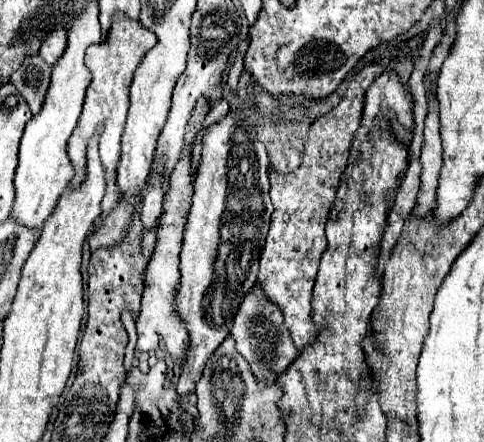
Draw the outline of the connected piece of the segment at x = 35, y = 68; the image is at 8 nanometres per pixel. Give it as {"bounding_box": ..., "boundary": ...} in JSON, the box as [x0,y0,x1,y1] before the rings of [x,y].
{"bounding_box":[9,55,51,113],"boundary":[[[31,55],[9,77],[9,83],[13,83],[19,89],[21,97],[25,97],[25,101],[33,113],[39,113],[39,109],[43,105],[43,99],[45,99],[45,93],[49,87],[49,75],[51,75],[51,69],[41,59],[41,55]]]}

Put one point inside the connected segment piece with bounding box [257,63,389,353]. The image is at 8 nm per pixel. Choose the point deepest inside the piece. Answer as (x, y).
(304, 200)

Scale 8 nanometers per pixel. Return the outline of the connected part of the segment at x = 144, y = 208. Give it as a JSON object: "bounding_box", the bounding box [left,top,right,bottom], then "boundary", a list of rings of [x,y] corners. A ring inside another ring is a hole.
{"bounding_box":[141,181,161,229],"boundary":[[[153,181],[153,187],[151,187],[151,191],[145,195],[145,199],[143,199],[143,205],[141,205],[141,221],[143,221],[143,225],[145,225],[145,229],[149,229],[155,221],[157,221],[157,217],[161,215],[161,189],[159,189],[159,185],[157,185],[157,181]]]}

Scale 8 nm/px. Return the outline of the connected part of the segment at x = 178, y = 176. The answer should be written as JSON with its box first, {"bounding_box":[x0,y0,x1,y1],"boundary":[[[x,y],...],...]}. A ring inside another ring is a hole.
{"bounding_box":[135,151,193,367],"boundary":[[[187,151],[185,159],[181,159],[177,163],[177,167],[171,175],[171,189],[165,197],[165,213],[161,215],[161,221],[159,221],[157,247],[155,247],[155,253],[153,253],[149,265],[147,265],[147,271],[145,271],[145,289],[143,289],[141,313],[136,319],[138,339],[135,349],[152,354],[163,344],[177,367],[181,367],[181,361],[185,361],[185,351],[189,351],[189,333],[187,333],[185,325],[181,323],[181,315],[177,313],[175,295],[177,295],[177,283],[179,283],[179,277],[181,277],[181,273],[179,273],[179,251],[181,251],[181,243],[183,243],[183,227],[185,227],[187,211],[191,207],[191,193],[193,193],[191,183],[193,183],[191,153]]]}

